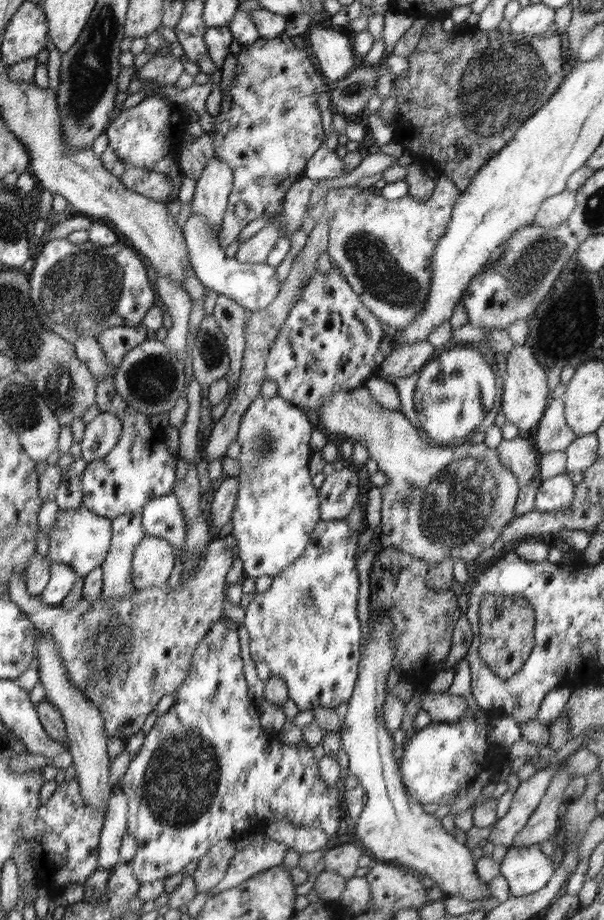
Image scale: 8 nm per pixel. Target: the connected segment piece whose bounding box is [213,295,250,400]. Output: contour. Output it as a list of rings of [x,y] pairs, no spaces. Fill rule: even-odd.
[[[219,295],[213,310],[214,320],[225,334],[225,345],[230,359],[230,370],[225,377],[228,380],[227,396],[235,397],[239,387],[240,370],[243,365],[245,351],[245,326],[249,311],[235,300]]]

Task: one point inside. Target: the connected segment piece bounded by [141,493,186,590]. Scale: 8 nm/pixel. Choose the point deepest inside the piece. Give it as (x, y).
(162, 517)

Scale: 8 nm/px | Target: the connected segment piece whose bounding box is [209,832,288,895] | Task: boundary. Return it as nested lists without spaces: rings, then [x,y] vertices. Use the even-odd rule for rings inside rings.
[[[260,832],[255,843],[251,843],[240,853],[236,852],[224,878],[210,890],[209,894],[215,895],[223,890],[230,890],[230,887],[246,882],[255,874],[282,864],[287,852],[288,847],[284,843],[269,840]]]

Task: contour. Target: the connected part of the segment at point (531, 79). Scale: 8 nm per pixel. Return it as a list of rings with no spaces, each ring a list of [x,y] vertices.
[[[434,21],[426,29],[414,51],[407,57],[408,68],[394,81],[396,91],[396,116],[393,122],[393,142],[408,152],[421,166],[433,167],[439,176],[455,182],[460,192],[474,180],[478,170],[490,162],[490,158],[502,150],[518,128],[549,102],[552,94],[562,86],[562,40],[551,26],[546,34],[515,36],[510,32],[491,30],[480,32],[444,31],[440,21]]]

